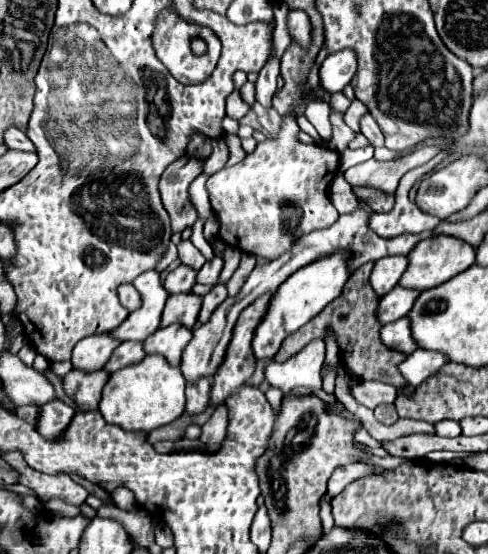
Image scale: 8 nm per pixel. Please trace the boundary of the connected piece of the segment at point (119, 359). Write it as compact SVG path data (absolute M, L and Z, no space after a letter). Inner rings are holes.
M123 342L119 344L119 348L113 352L113 356L109 358L109 362L105 364L107 372L117 372L119 368L127 366L127 364L135 364L139 360L145 358L145 350L141 342Z

